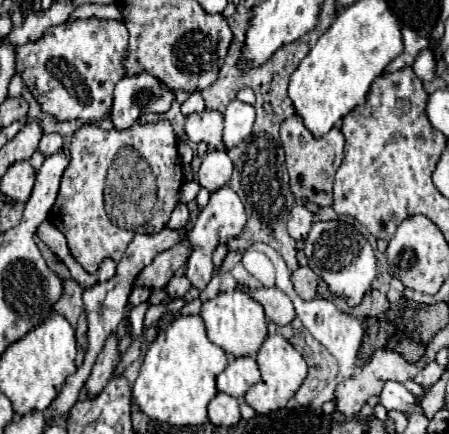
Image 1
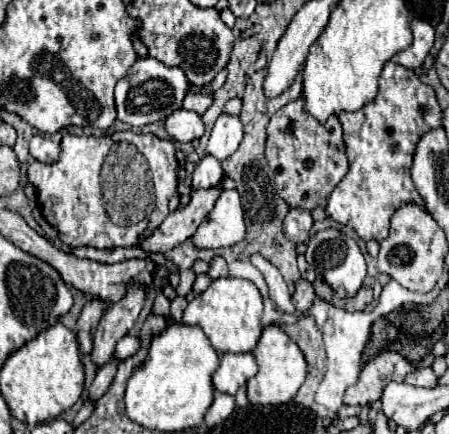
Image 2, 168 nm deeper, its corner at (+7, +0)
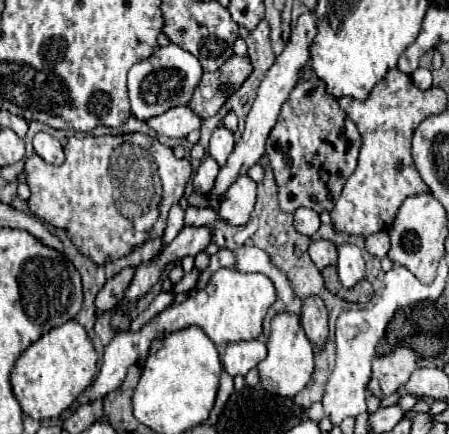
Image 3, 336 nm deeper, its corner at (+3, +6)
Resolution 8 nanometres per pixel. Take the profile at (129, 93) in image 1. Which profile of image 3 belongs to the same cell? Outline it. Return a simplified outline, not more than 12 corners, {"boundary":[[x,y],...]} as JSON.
{"boundary":[[177,44],[127,76],[131,114],[189,104],[201,64]]}

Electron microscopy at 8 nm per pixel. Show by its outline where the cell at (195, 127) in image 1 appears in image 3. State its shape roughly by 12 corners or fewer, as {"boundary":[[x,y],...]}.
{"boundary":[[175,106],[147,124],[163,136],[185,138],[201,128],[189,106]]}

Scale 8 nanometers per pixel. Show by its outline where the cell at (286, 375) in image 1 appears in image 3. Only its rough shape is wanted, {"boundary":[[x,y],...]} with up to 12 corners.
{"boundary":[[297,314],[271,320],[263,390],[293,398],[313,374]]}

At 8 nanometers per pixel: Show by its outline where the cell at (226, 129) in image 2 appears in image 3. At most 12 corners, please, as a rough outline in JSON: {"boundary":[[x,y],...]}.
{"boundary":[[223,124],[215,128],[209,154],[225,166],[233,152],[235,134]]}

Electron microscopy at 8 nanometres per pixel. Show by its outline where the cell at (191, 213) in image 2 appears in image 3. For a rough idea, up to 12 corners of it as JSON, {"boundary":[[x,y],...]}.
{"boundary":[[315,12],[291,26],[269,68],[207,200],[225,190],[265,154],[265,140],[283,102],[309,62]]}

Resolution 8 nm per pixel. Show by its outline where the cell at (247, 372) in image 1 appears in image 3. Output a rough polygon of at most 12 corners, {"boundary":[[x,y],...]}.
{"boundary":[[261,340],[225,348],[223,368],[245,376],[265,356]]}

